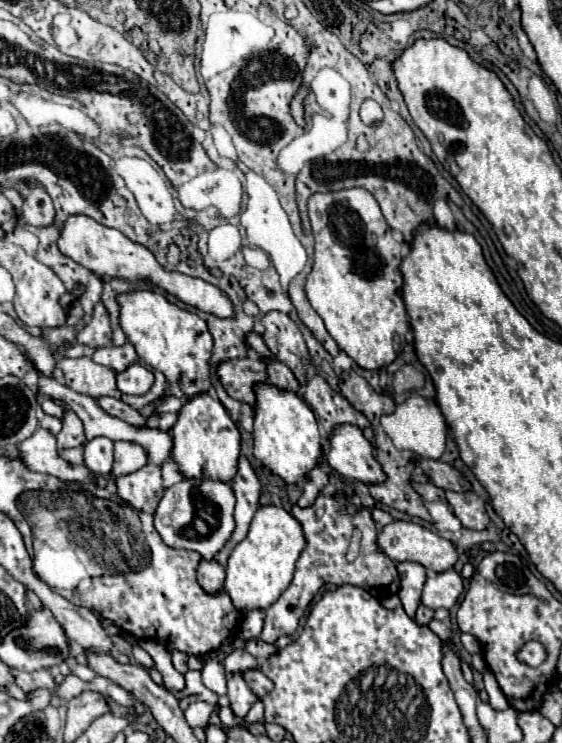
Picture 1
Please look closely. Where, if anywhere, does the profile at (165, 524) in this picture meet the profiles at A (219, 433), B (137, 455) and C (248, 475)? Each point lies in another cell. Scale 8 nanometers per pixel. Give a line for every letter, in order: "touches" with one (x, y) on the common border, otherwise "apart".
A: touches (208, 478)
B: apart
C: touches (233, 519)

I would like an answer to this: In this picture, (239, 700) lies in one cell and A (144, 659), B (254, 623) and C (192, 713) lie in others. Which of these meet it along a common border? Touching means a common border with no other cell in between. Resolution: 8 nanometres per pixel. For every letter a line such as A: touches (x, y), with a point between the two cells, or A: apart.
A: apart
B: apart
C: apart

